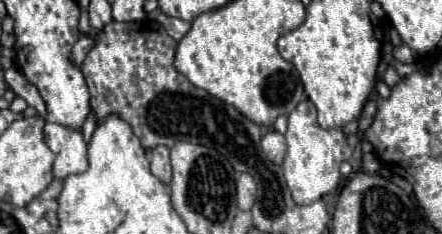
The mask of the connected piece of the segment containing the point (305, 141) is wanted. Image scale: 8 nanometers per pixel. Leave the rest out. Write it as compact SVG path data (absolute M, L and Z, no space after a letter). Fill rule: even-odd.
M310 99L298 103L298 107L288 115L288 131L286 131L286 159L282 163L284 177L292 197L298 205L314 203L316 199L332 193L340 183L340 163L350 159L352 149L346 143L342 129L322 129L316 123L316 107Z

